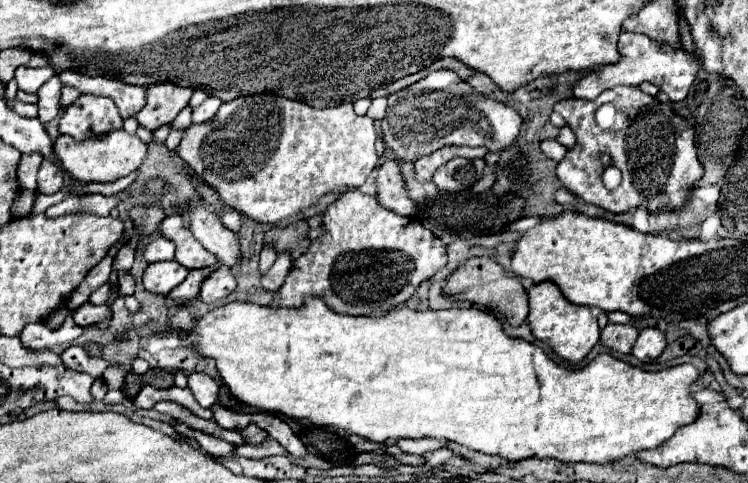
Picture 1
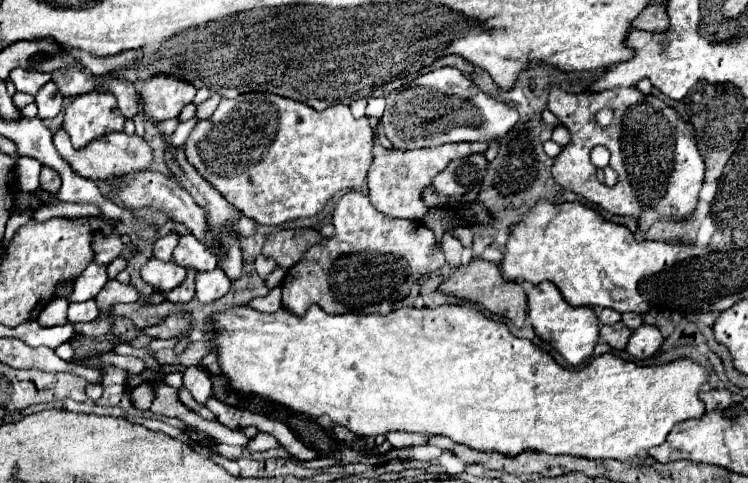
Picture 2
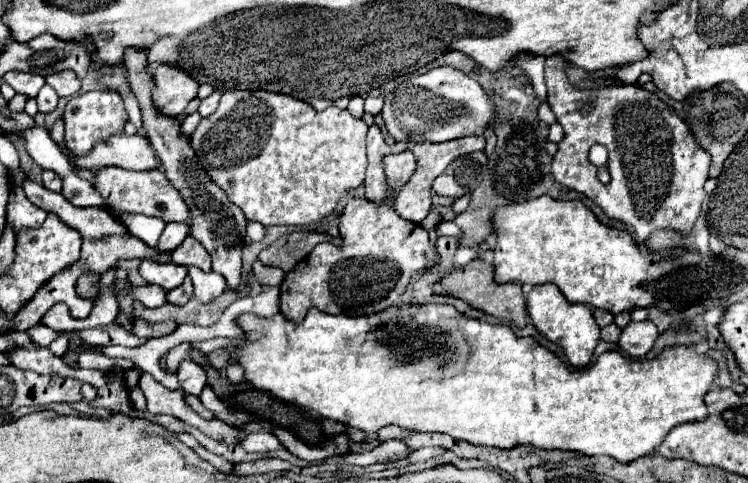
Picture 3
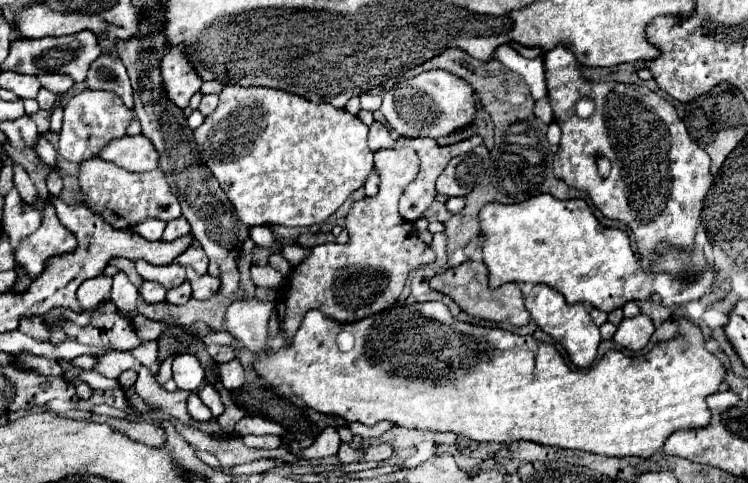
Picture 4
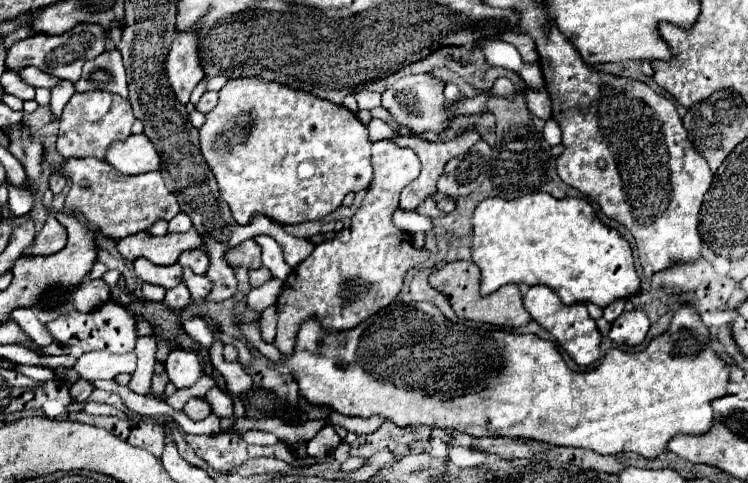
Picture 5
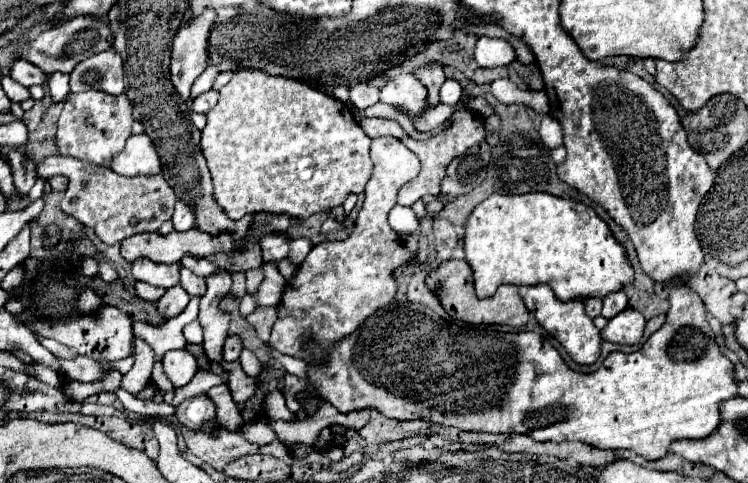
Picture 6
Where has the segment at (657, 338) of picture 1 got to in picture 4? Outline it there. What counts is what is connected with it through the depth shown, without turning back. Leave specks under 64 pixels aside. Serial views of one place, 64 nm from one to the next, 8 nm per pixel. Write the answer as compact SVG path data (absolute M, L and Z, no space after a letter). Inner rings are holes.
M640 314L636 318L622 320L622 324L618 326L618 330L614 334L614 342L620 344L626 350L638 352L648 344L652 334L654 334L652 320L648 316L644 316L644 314Z

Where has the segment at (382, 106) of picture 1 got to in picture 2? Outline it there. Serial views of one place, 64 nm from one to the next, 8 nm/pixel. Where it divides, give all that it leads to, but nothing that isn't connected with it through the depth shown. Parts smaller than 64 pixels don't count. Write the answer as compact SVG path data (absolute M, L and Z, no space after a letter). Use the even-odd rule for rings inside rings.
M370 98L368 100L368 108L366 108L366 116L374 116L374 118L382 118L384 114L384 98Z

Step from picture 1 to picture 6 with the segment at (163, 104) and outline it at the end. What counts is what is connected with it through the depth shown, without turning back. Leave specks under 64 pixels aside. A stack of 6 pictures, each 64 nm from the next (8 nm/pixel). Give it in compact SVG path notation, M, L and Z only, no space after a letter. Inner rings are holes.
M208 8L198 18L192 18L180 26L178 34L174 36L170 80L182 100L188 100L194 80L208 66L208 32L214 20L216 12Z

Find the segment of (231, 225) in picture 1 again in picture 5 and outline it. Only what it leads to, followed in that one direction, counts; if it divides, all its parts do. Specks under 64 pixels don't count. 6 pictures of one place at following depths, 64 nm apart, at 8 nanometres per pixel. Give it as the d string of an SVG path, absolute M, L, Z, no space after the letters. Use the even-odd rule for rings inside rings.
M260 234L254 237L257 244L262 248L262 264L275 277L282 281L286 280L292 272L292 268L285 262L283 250L278 246L272 236Z

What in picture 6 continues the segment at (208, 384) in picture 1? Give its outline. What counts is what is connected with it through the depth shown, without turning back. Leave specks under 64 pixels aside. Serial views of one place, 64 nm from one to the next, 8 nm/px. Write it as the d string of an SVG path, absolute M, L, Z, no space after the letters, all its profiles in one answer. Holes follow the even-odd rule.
M170 350L164 354L162 362L164 362L166 376L176 388L186 386L198 372L196 358L188 350Z

